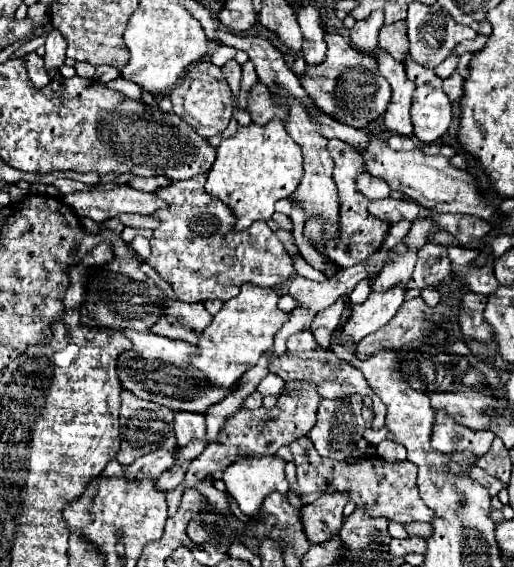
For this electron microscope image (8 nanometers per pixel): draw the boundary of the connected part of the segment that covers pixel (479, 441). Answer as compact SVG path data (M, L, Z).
M437 414L433 424L433 436L431 436L431 448L443 454L455 454L455 452L471 452L473 462L481 456L485 456L491 448L495 434L493 432L481 432L471 430L467 426L457 424L447 414Z

